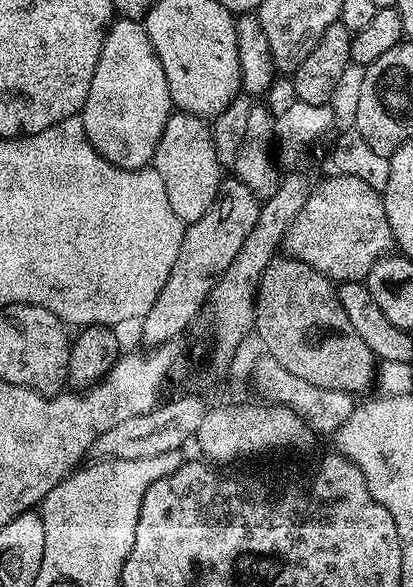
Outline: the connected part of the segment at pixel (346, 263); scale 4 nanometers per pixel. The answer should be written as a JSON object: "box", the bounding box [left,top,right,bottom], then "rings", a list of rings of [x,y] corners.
{"box":[284,175,395,283],"rings":[[[331,175],[310,194],[298,218],[288,227],[284,242],[285,256],[308,263],[335,283],[365,282],[368,271],[380,258],[395,248],[388,211],[384,211],[382,194],[363,179],[352,175]]]}

